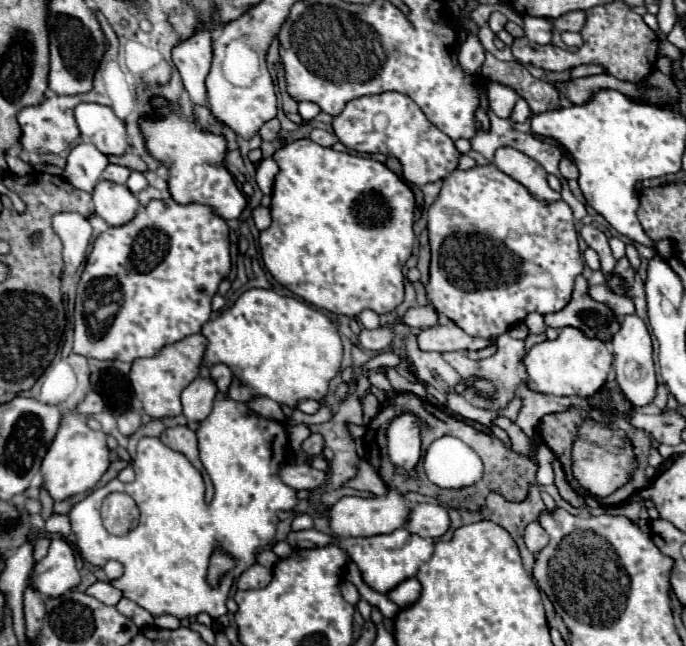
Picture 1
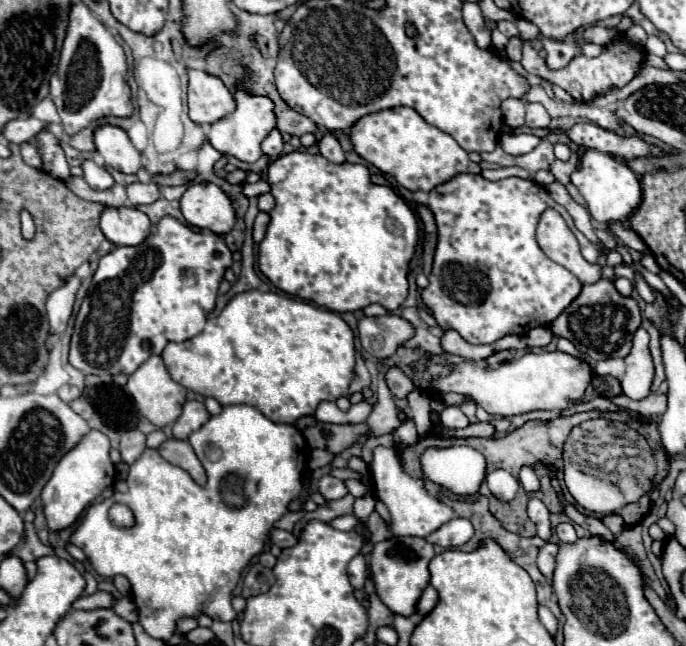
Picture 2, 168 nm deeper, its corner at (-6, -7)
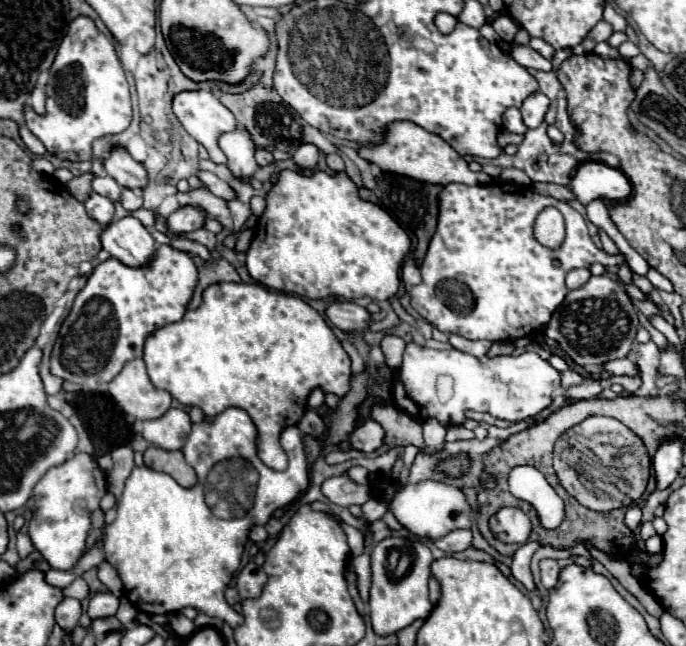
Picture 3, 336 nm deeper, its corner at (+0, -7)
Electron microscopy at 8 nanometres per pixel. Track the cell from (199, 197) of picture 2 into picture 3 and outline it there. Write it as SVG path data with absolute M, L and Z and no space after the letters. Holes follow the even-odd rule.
M186 205L178 211L174 211L170 217L166 217L166 227L174 235L184 235L190 231L202 229L202 225L204 225L204 213L190 205Z

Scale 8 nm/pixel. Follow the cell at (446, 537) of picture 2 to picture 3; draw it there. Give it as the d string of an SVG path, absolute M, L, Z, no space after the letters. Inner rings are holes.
M456 529L436 541L436 547L446 553L460 553L460 551L466 551L470 545L472 545L472 533L464 529Z

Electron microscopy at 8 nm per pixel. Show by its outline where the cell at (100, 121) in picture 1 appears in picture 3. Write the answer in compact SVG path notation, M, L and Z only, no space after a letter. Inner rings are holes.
M116 147L104 159L106 173L126 189L144 189L146 187L146 169L142 163L134 161L128 151Z

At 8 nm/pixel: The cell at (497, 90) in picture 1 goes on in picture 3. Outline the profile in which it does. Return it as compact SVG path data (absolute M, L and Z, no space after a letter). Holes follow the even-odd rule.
M510 107L510 109L504 113L504 129L510 131L510 133L520 133L520 135L524 135L524 133L528 131L528 127L524 125L522 115L520 115L518 109Z

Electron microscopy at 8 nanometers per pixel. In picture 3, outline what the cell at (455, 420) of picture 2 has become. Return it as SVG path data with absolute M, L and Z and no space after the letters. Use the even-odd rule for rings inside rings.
M428 419L424 423L424 447L422 451L426 455L434 455L438 451L444 449L444 435L446 435L446 427L440 425L436 419Z

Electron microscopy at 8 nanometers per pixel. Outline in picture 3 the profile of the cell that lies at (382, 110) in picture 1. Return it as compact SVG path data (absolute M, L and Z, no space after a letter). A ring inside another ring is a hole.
M396 121L388 127L388 137L384 143L374 145L374 147L360 147L358 153L378 165L382 171L392 171L398 175L406 175L424 183L440 183L440 185L450 185L450 183L464 183L464 185L488 185L492 183L492 177L486 173L474 173L468 169L468 163L438 135L428 133L426 129L410 123L410 121Z

